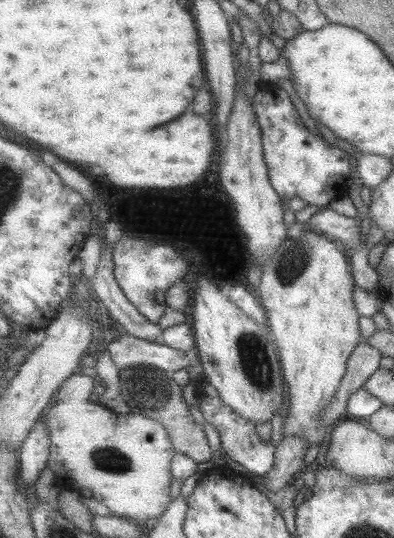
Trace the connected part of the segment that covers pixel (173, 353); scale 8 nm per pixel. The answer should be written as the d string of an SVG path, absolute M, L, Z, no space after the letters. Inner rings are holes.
M117 329L115 339L108 344L117 367L120 370L139 365L155 366L169 373L189 368L189 357L162 341L144 340Z

